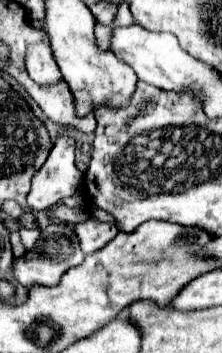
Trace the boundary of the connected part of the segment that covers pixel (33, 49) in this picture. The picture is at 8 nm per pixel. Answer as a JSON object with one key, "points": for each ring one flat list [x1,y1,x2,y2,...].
{"points":[[46,42,28,46,28,56,26,56,26,70,30,74,30,78,42,86,48,84,56,84,58,80,62,80,60,70,50,54,50,46]]}

